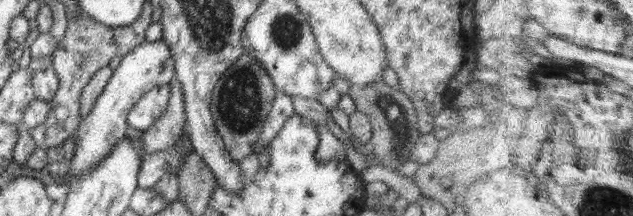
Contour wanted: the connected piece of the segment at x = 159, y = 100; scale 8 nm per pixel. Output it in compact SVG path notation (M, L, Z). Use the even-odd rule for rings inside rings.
M170 84L160 85L145 92L139 101L129 110L127 123L129 127L145 131L161 117L167 109L170 98Z

